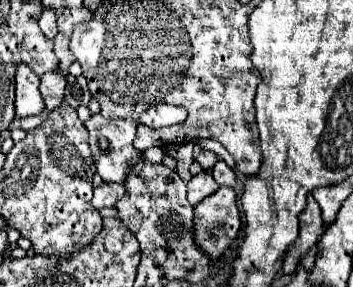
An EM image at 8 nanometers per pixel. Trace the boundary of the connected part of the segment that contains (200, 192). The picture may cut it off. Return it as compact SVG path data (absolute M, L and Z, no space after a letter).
M201 171L199 175L195 175L189 183L187 183L187 199L189 203L197 205L199 201L203 201L205 197L213 195L219 189L217 181L213 179L213 175L209 171Z

